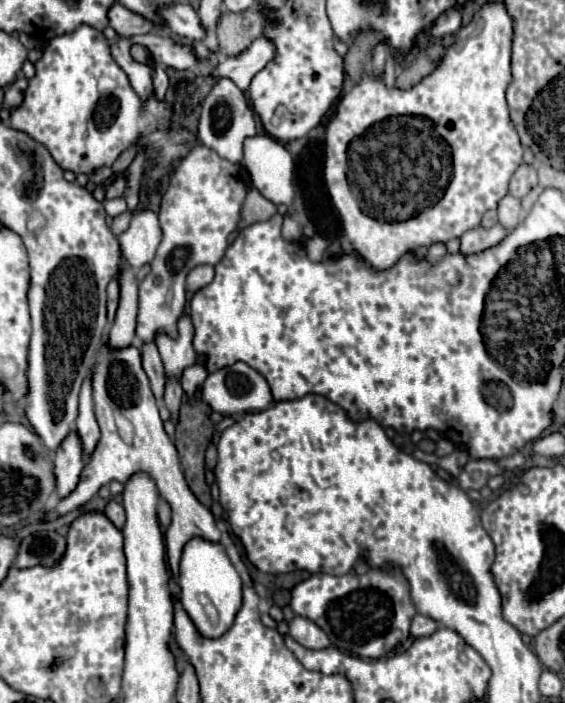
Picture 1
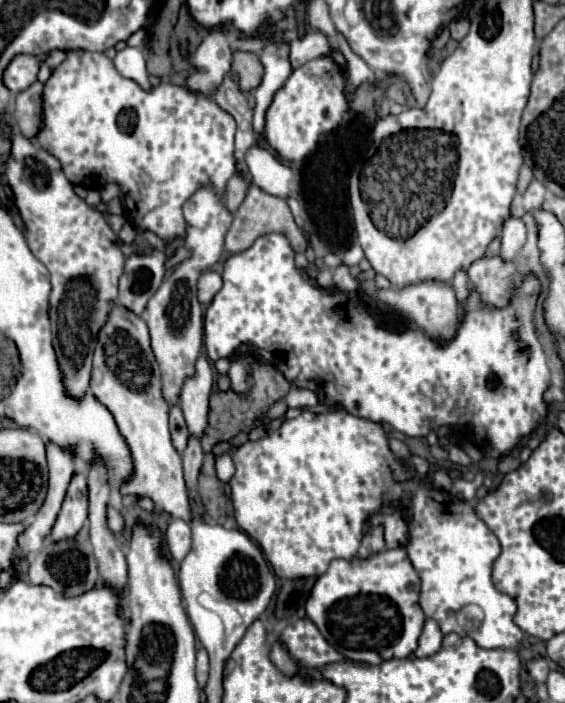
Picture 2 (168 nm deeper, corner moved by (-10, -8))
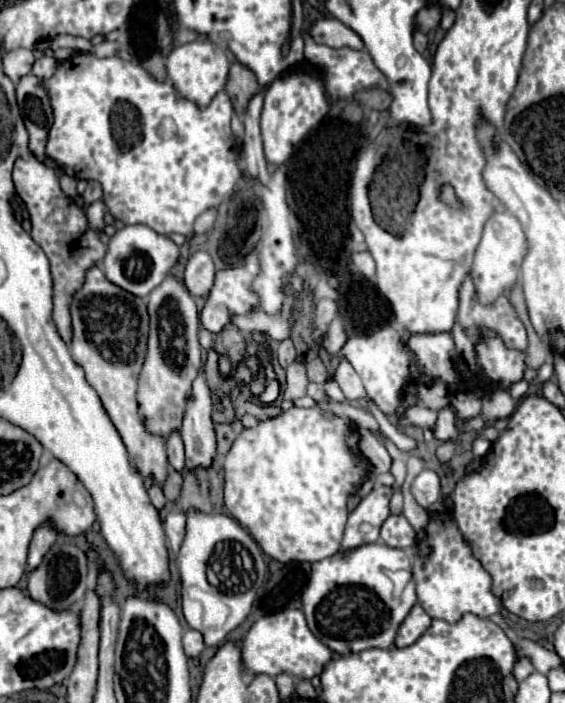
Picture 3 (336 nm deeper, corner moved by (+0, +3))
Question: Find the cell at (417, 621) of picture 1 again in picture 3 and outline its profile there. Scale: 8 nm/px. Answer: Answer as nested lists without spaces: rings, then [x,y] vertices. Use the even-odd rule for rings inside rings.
[[[414,604],[414,608],[410,610],[410,614],[406,616],[406,620],[400,624],[394,644],[398,648],[414,644],[428,630],[430,622],[432,622],[432,618],[424,612],[424,608],[420,604]]]

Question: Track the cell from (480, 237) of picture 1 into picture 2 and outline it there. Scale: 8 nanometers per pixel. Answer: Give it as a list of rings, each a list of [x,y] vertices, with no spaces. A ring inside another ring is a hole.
[[[500,255],[482,257],[470,265],[468,277],[478,289],[484,303],[494,307],[504,307],[508,303],[510,287],[516,277],[516,263],[504,261]]]

